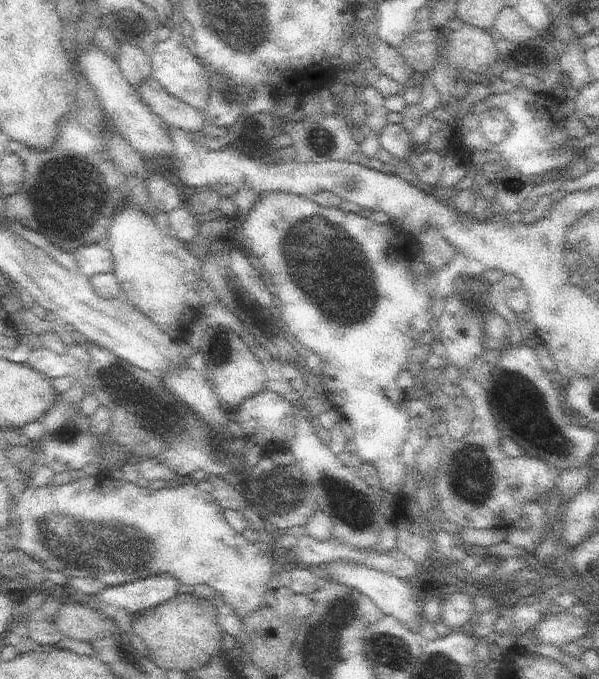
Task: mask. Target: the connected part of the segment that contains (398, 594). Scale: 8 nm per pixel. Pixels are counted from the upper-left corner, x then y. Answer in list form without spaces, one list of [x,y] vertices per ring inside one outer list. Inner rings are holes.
[[[337,560],[337,562],[331,562],[329,566],[325,566],[325,580],[343,584],[347,588],[353,588],[353,590],[365,594],[369,600],[373,600],[377,604],[377,608],[385,616],[393,616],[395,620],[403,622],[409,630],[413,630],[415,634],[419,634],[417,620],[421,616],[421,610],[419,610],[417,600],[415,600],[409,584],[405,580],[401,580],[401,578],[397,578],[393,574],[385,574],[381,570],[369,568],[367,564],[353,564],[353,562],[345,562],[345,560]]]

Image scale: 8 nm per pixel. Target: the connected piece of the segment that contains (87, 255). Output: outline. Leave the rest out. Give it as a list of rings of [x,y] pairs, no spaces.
[[[91,244],[91,246],[79,248],[73,256],[79,264],[77,272],[87,274],[89,278],[93,278],[95,274],[113,274],[115,272],[115,260],[107,246]]]

